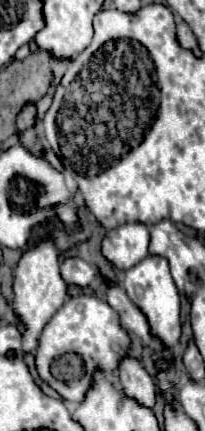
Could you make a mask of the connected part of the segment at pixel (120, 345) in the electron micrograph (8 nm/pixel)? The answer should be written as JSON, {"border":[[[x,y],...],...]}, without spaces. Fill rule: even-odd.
{"border":[[[91,294],[69,298],[63,304],[63,308],[59,308],[57,314],[45,324],[38,341],[35,364],[37,364],[39,376],[43,378],[45,384],[51,386],[55,392],[59,392],[65,400],[73,404],[81,404],[81,400],[85,400],[85,392],[93,386],[95,370],[103,370],[105,378],[109,378],[109,374],[111,376],[117,374],[117,364],[121,364],[121,358],[127,356],[131,348],[131,336],[121,326],[121,318],[117,316],[117,312],[109,306],[107,300],[91,296]],[[65,352],[77,352],[85,360],[85,376],[73,384],[65,384],[65,382],[54,384],[57,380],[50,372],[51,364],[54,358]]]}

